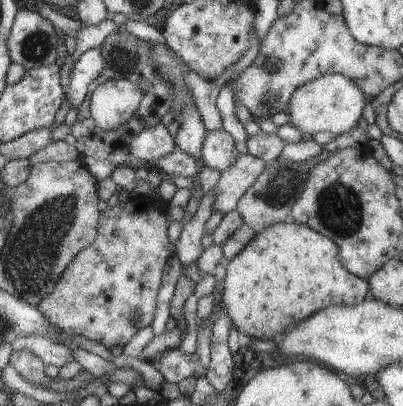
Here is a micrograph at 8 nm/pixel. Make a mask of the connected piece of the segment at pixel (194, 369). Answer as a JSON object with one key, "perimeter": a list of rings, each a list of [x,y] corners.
{"perimeter":[[[176,348],[159,355],[144,360],[150,362],[160,374],[164,375],[167,382],[177,384],[190,377],[198,379],[205,372],[196,354],[186,355]]]}

